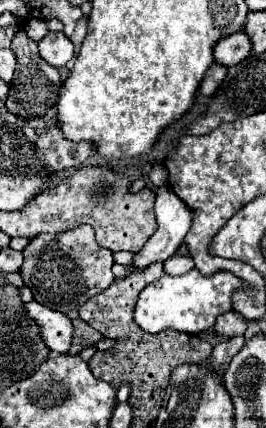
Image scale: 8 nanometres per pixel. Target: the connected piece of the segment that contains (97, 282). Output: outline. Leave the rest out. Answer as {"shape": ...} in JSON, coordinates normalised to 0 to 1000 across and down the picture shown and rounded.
{"shape":[[[305,523],[222,547],[147,547],[94,579],[79,645],[117,673],[132,701],[169,710],[177,720],[237,729],[274,752],[274,813],[259,818],[259,827],[297,827],[312,813],[350,808],[357,799],[380,799],[395,790],[297,743],[289,720],[357,687],[380,687],[432,654],[417,631],[425,617],[425,589],[380,579],[357,565],[357,537],[335,523]]]}

